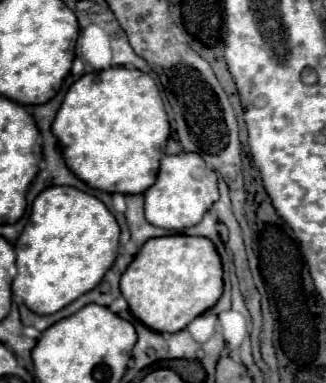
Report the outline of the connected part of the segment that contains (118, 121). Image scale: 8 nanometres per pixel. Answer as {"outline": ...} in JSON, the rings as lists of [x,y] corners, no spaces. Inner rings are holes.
{"outline":[[[125,66],[81,76],[67,90],[53,122],[69,170],[91,188],[121,194],[143,194],[153,184],[169,132],[155,80]]]}

